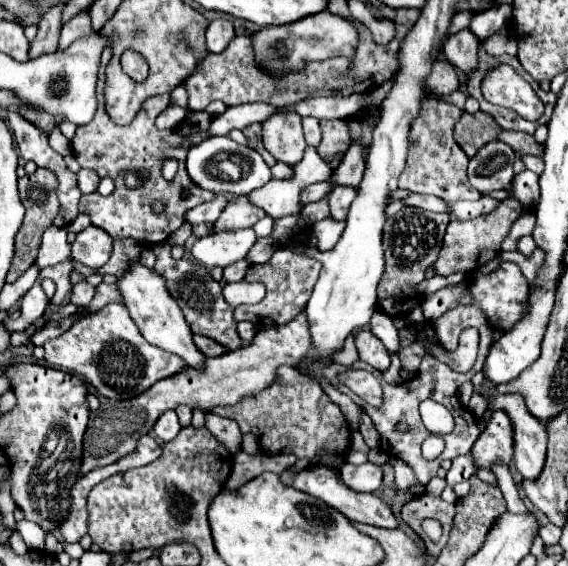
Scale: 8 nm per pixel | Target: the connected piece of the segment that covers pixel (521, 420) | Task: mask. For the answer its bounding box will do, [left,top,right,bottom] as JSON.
[488,393,546,477]

